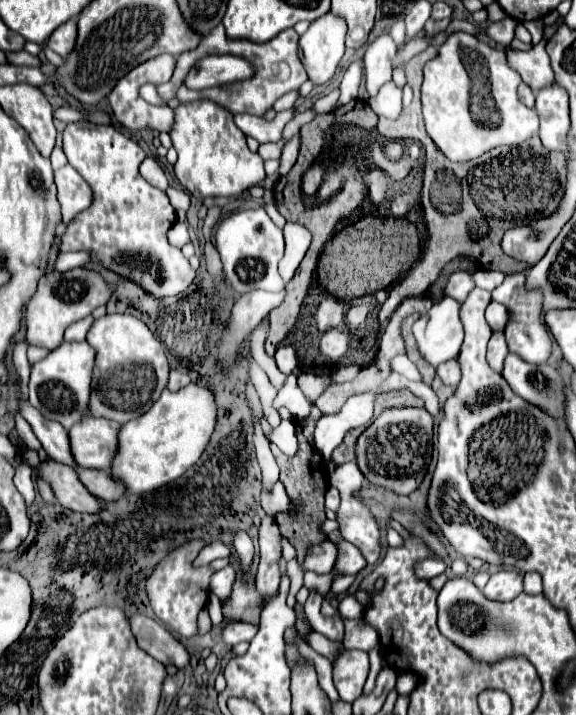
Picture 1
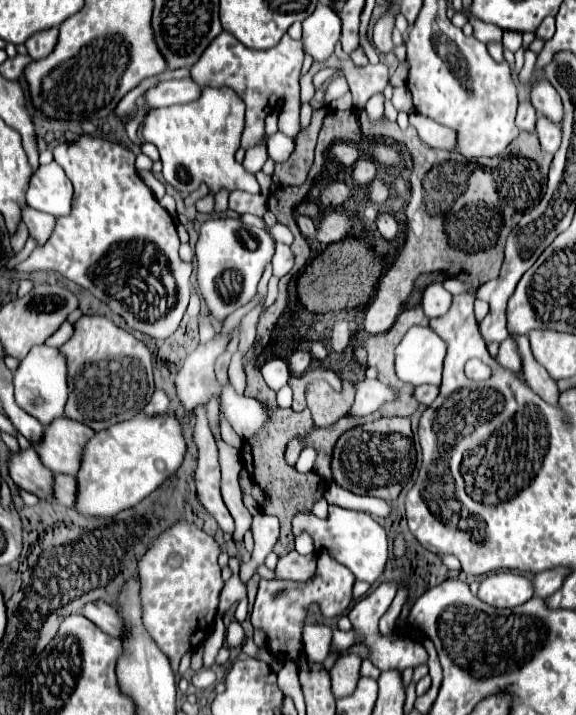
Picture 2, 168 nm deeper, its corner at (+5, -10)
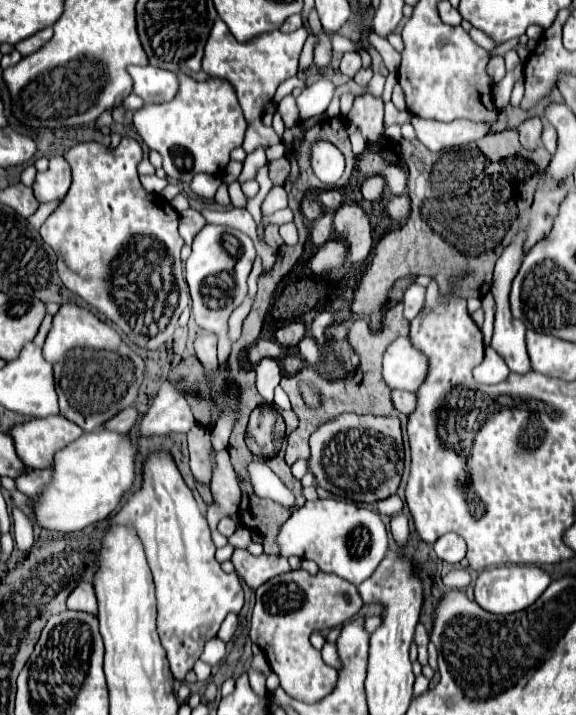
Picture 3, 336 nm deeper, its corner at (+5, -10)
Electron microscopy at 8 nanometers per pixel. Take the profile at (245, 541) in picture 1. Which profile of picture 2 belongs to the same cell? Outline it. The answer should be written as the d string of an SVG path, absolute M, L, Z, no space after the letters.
M205 407L195 409L195 443L199 447L199 459L197 459L197 471L195 471L195 481L197 481L197 491L203 507L217 519L219 527L227 533L233 535L235 523L231 513L227 511L221 493L219 493L219 463L217 463L217 445L215 439L209 431L207 425L207 415Z

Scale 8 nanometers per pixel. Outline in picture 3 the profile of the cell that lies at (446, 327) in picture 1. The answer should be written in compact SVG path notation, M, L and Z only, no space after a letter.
M407 337L395 339L383 353L383 377L391 389L417 391L427 375L427 357Z

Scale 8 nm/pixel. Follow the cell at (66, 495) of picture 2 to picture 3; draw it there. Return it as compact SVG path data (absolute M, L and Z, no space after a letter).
M29 469L27 473L21 473L15 479L15 487L25 495L35 497L35 495L39 495L39 491L43 491L43 487L45 487L45 483L49 483L49 479L51 479L49 469Z

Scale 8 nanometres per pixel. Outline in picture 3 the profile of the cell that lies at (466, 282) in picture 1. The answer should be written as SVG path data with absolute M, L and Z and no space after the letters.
M417 283L407 287L407 291L403 295L403 315L405 315L405 319L411 321L421 311L423 297L425 297L425 287L421 287Z

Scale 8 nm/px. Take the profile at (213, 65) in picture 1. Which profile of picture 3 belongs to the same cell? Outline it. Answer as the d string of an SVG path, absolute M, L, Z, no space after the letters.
M151 65L129 67L129 75L133 79L133 91L147 105L171 101L177 93L177 87L179 87L175 73L159 69L159 67L151 67Z

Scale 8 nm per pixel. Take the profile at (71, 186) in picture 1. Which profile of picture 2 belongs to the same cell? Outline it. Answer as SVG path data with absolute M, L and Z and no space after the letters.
M55 161L49 165L41 165L35 171L27 191L29 207L61 217L69 215L71 199L73 199L73 185L65 175L65 171Z

